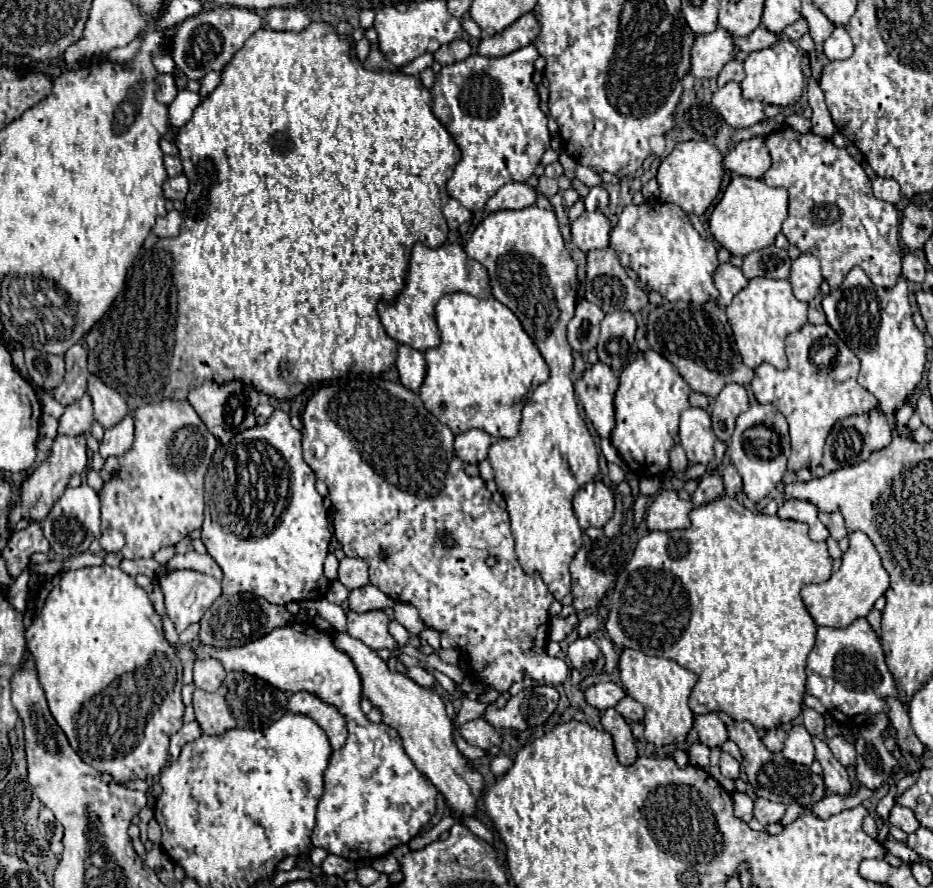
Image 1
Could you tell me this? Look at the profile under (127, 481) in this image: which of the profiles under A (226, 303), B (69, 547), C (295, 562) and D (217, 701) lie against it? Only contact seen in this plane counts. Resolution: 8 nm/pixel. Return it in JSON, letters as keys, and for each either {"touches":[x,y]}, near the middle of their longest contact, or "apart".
{"A":{"touches":[159,401]},"B":{"touches":[100,509]},"C":{"touches":[209,465]},"D":"apart"}

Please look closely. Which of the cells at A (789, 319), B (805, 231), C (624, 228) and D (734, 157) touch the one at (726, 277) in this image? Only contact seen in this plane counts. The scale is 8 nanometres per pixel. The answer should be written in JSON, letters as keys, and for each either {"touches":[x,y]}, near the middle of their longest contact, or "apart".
{"A":{"touches":[737,294]},"B":"apart","C":{"touches":[714,284]},"D":"apart"}

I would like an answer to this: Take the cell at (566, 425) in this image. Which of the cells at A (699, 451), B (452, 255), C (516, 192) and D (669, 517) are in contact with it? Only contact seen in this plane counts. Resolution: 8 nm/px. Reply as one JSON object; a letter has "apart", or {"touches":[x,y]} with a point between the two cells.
{"A":"apart","B":{"touches":[481,264]},"C":{"touches":[509,209]},"D":"apart"}

